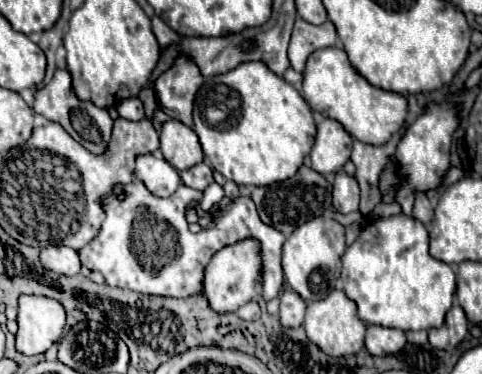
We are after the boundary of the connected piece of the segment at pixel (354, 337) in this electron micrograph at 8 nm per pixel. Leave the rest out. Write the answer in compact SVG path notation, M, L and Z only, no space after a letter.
M341 289L331 291L327 297L313 301L307 305L305 321L303 321L307 337L321 347L327 355L353 355L363 347L365 339L365 323L357 315L357 305L349 299Z

